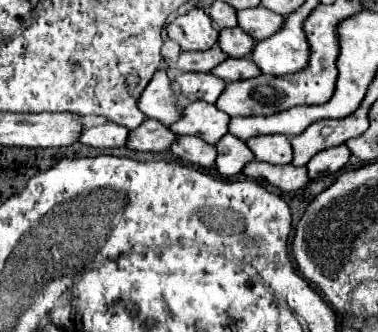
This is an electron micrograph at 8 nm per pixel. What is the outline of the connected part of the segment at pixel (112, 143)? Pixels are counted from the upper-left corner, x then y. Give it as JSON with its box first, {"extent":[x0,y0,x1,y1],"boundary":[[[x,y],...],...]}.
{"extent":[78,122,128,148],"boundary":[[[108,122],[102,126],[92,126],[92,128],[82,128],[78,142],[94,148],[120,148],[126,146],[128,130]]]}

